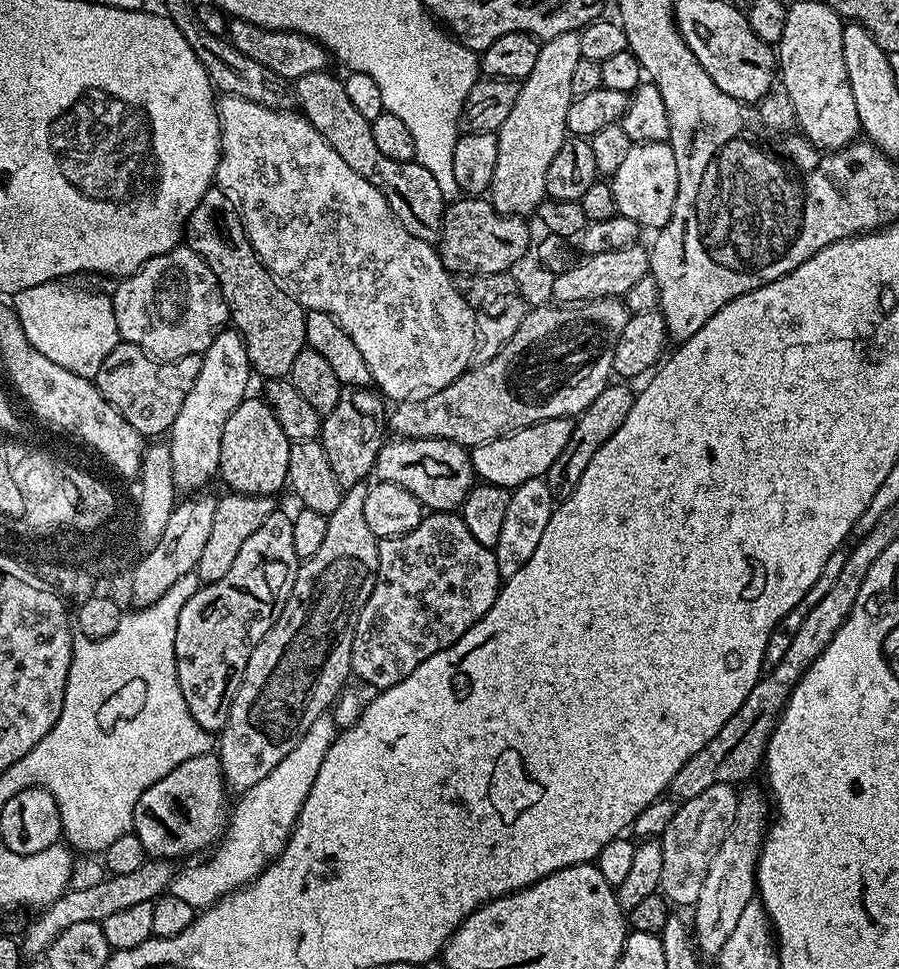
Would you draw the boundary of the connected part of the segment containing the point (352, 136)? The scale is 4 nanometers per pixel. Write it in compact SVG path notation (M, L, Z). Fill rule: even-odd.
M325 70L314 74L302 74L302 78L294 81L294 100L295 103L296 100L300 103L299 111L312 123L314 130L318 130L318 134L322 134L322 138L326 138L326 142L334 146L334 150L338 150L338 154L345 160L346 166L350 166L350 170L362 174L362 178L366 178L370 186L374 186L383 194L398 222L402 222L402 226L406 226L406 230L410 230L414 238L422 238L429 242L439 241L440 231L444 225L446 201L442 190L438 190L438 181L432 177L430 170L426 170L426 166L416 163L415 160L394 162L394 158L386 158L386 154L382 154L382 150L378 150L374 142L372 121L358 114L357 108L350 103L350 98L346 95L343 79L339 75L331 76L330 73L331 71Z

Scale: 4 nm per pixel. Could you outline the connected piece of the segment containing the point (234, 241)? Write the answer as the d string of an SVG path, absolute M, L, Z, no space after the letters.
M208 188L206 194L202 194L202 202L194 206L194 214L190 214L186 225L186 244L200 255L206 266L210 266L210 270L214 270L214 278L218 278L222 298L228 307L231 327L240 333L253 373L257 377L264 376L263 378L287 377L294 365L294 358L306 347L306 310L297 300L287 296L262 266L250 246L248 235L244 233L244 223L240 221L236 207L230 202L230 198L226 198L221 188Z

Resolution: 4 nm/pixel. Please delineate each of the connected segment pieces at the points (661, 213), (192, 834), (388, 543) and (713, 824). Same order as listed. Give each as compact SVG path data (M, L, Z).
M650 142L649 144L633 144L626 158L618 165L618 170L610 177L614 202L619 215L634 218L641 229L659 230L670 222L670 214L674 214L674 198L678 198L678 162L674 162L672 145L665 142Z
M207 752L186 758L182 766L174 766L166 778L158 778L138 798L132 815L132 831L142 842L145 853L158 860L179 861L179 856L211 849L223 837L230 812L224 809L226 785L219 755Z
M429 511L414 530L381 539L379 546L380 561L374 590L358 614L352 647L355 679L365 680L372 690L383 690L402 682L402 678L426 662L430 654L438 654L438 650L446 650L458 642L458 638L462 638L462 634L494 606L502 583L495 551L482 546L482 542L466 530L463 515L456 512Z
M719 784L710 786L710 790L702 790L698 798L685 800L677 807L674 818L670 818L670 826L666 826L664 835L659 837L662 846L660 892L665 900L673 905L695 905L698 893L702 890L702 881L710 870L710 862L714 862L718 846L722 846L726 834L730 834L730 826L734 826L734 814L739 801L733 785Z

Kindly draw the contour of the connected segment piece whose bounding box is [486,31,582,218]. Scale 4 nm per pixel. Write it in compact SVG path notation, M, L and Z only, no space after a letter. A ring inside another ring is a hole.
M579 31L558 34L541 43L534 70L519 85L514 106L496 132L498 162L494 162L494 178L486 193L494 210L503 216L531 217L546 199L546 170L550 170L554 154L562 150L562 142L569 135L566 110L574 99L574 70L581 59Z

